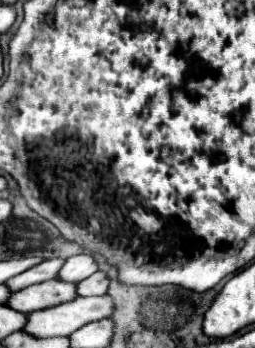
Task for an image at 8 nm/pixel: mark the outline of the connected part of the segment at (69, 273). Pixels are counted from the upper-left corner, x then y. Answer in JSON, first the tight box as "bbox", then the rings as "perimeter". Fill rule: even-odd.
{"bbox":[58,253,98,283],"perimeter":[[[80,253],[80,255],[66,259],[66,263],[62,265],[62,269],[58,273],[58,279],[66,281],[66,283],[80,283],[86,277],[90,277],[92,273],[96,273],[96,269],[98,269],[98,265],[92,259],[92,255]]]}

